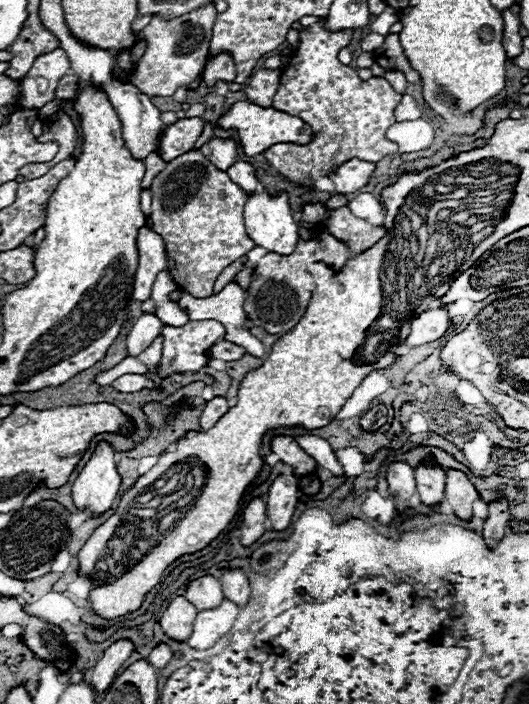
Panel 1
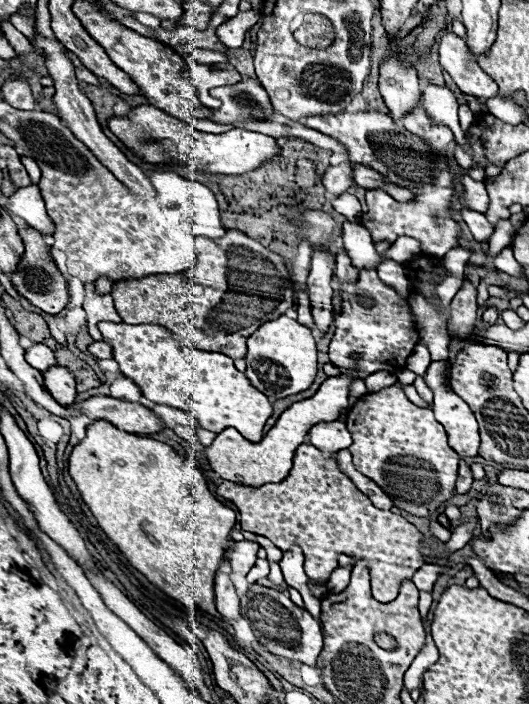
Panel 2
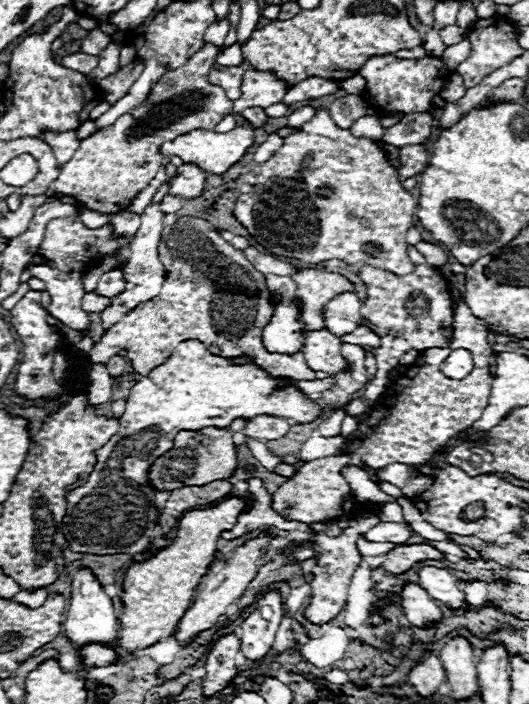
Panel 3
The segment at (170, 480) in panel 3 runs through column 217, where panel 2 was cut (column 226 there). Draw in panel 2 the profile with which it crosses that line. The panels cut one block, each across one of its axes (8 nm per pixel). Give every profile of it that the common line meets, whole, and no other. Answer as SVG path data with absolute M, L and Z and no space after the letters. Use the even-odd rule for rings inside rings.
M350 372L326 378L312 398L296 402L286 412L282 412L274 428L260 442L246 440L244 436L240 436L240 432L236 432L236 428L224 428L224 432L216 434L214 442L204 448L204 454L212 472L216 472L222 480L230 480L244 486L260 486L260 484L284 480L292 468L294 450L306 440L304 436L308 436L308 430L314 424L338 420L340 414L348 408L350 384L354 380L358 378L352 376Z

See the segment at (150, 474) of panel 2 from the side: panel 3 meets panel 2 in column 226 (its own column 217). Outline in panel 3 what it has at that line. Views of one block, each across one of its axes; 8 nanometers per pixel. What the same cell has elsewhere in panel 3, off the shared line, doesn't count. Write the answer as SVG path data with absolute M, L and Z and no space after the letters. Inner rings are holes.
M226 498L214 508L206 510L190 510L178 522L176 540L166 548L158 550L150 560L134 564L128 568L124 578L124 616L118 646L104 648L98 644L90 644L80 652L80 664L84 668L98 668L116 662L122 654L136 652L156 644L160 638L172 636L178 620L184 616L190 606L190 596L196 590L200 578L206 574L210 562L214 560L216 540L220 532L232 530L236 524L236 516L246 508L246 502L240 498Z

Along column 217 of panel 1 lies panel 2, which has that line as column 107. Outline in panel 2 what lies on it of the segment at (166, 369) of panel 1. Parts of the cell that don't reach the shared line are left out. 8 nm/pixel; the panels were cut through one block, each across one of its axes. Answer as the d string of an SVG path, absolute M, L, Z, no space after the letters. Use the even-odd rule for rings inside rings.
M100 322L98 328L104 340L112 344L112 358L118 362L120 372L134 380L148 400L188 412L202 428L214 434L224 428L236 428L252 442L264 436L262 428L272 414L272 404L236 370L232 358L220 352L204 352L196 346L186 346L172 338L164 326Z

